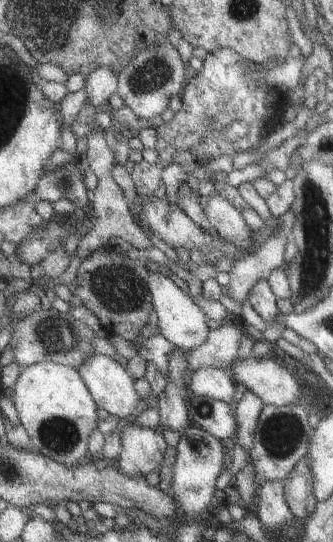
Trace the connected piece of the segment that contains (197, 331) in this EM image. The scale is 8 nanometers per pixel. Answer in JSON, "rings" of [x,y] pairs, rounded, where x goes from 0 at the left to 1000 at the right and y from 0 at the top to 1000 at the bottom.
{"rings":[[[450,496],[432,524],[441,528],[459,574],[474,587],[477,622],[505,625],[523,640],[544,640],[559,648],[604,638],[619,629],[631,605],[619,598],[622,583],[583,561],[571,546],[480,498]]]}

